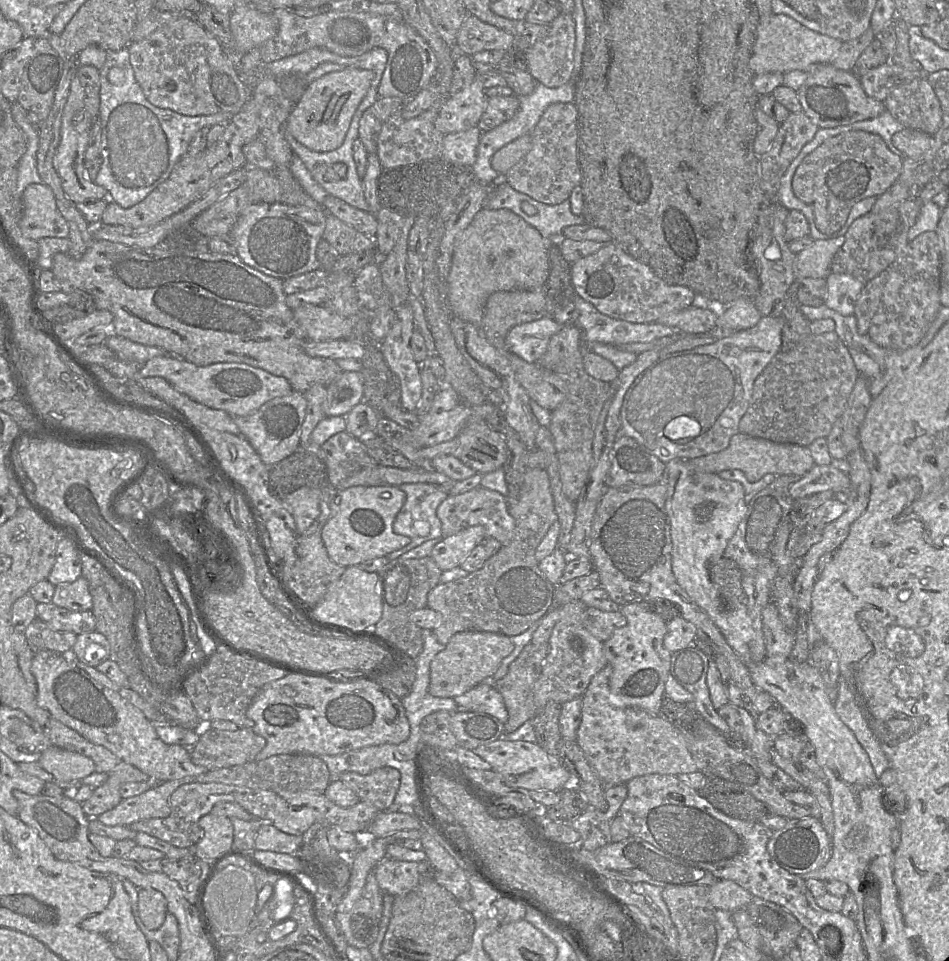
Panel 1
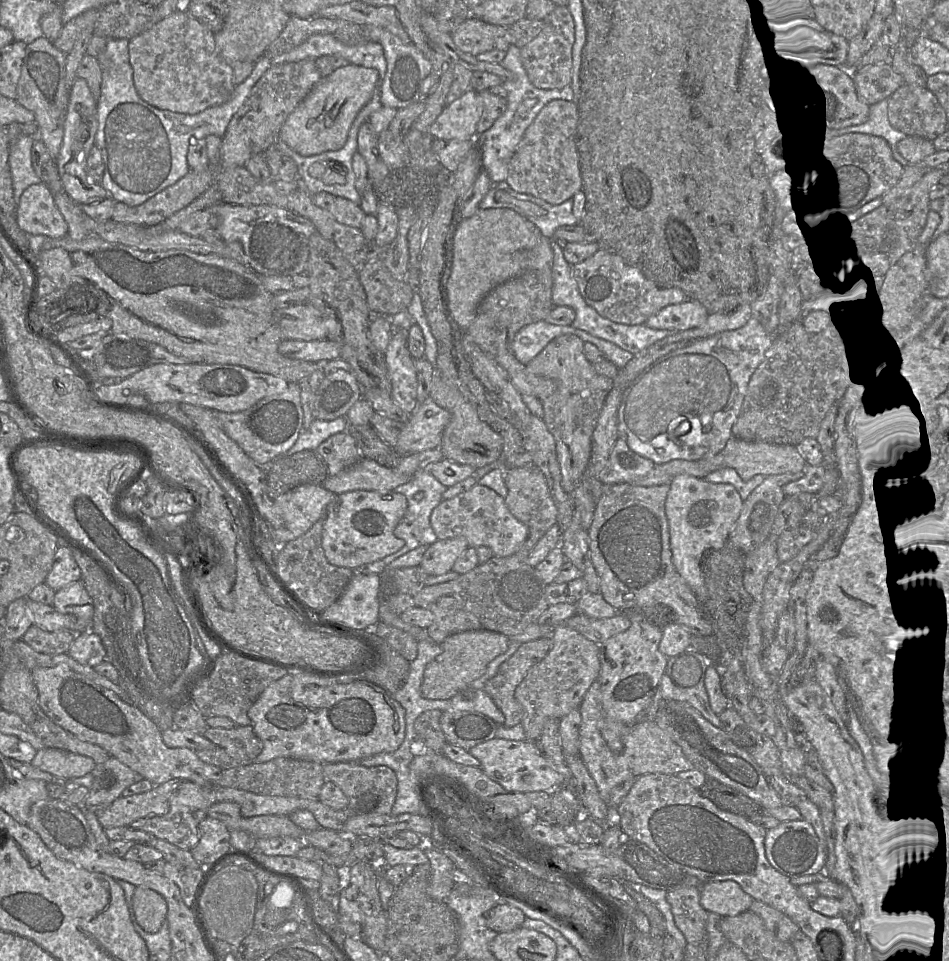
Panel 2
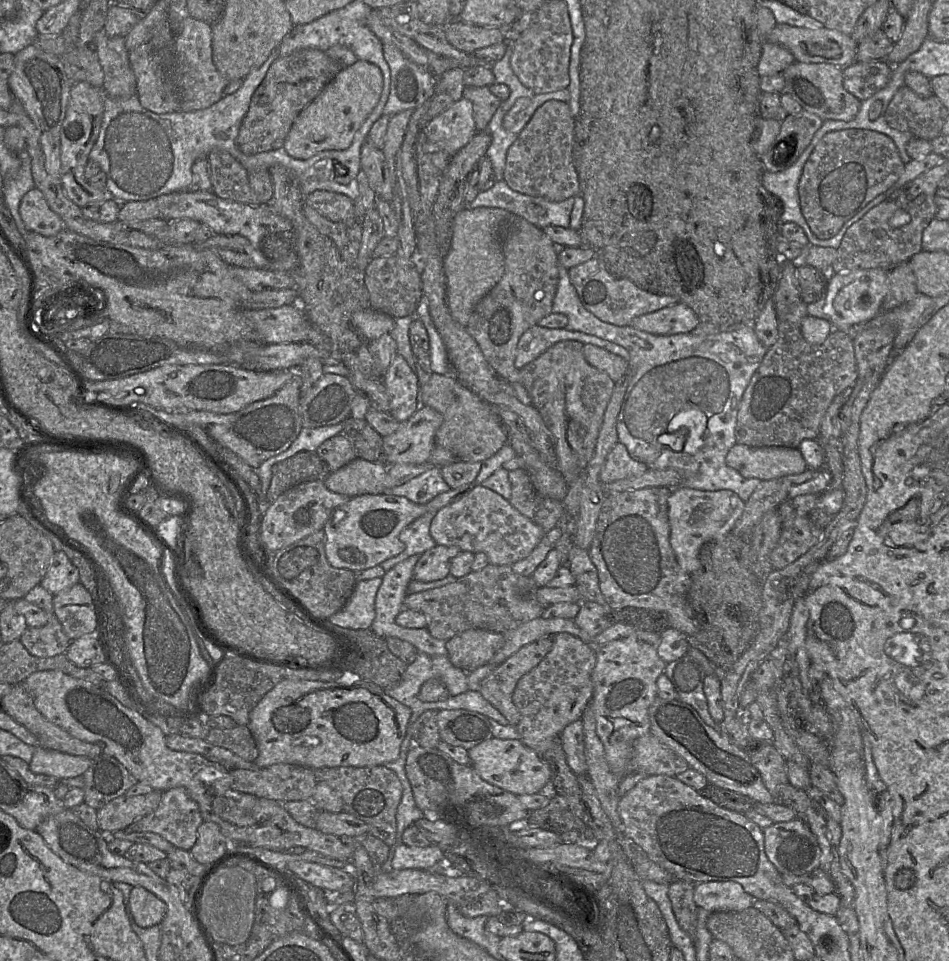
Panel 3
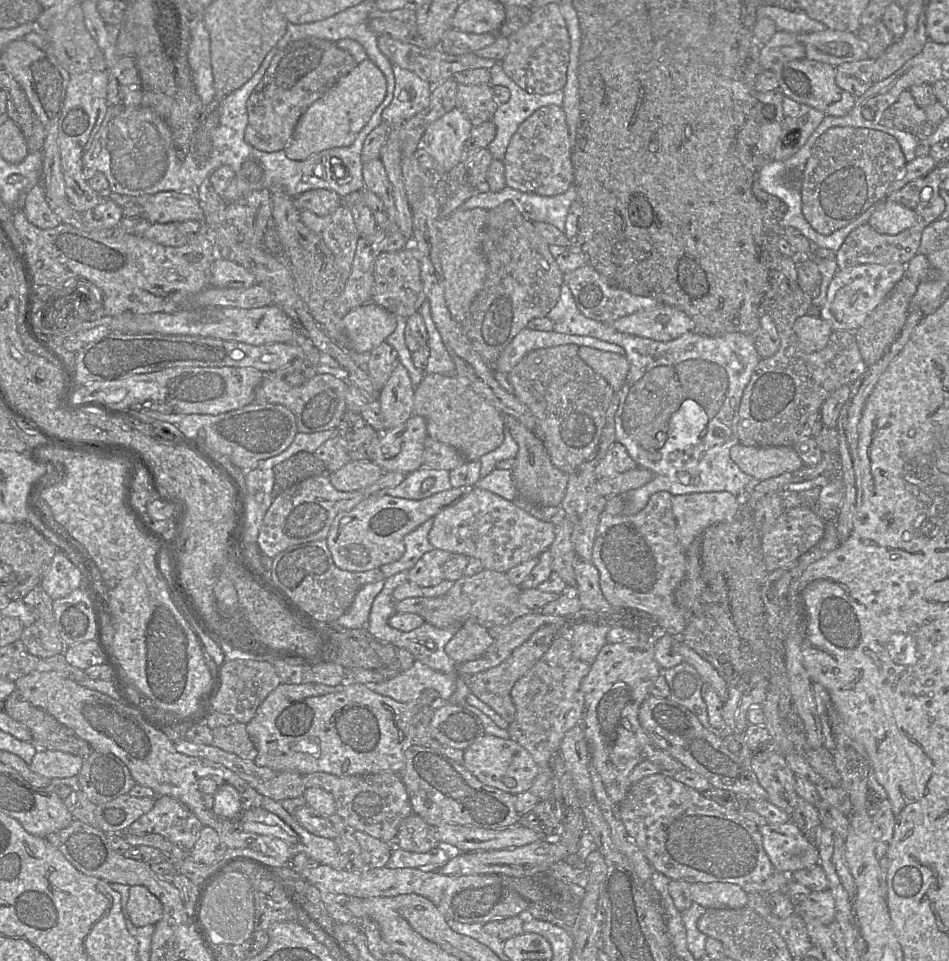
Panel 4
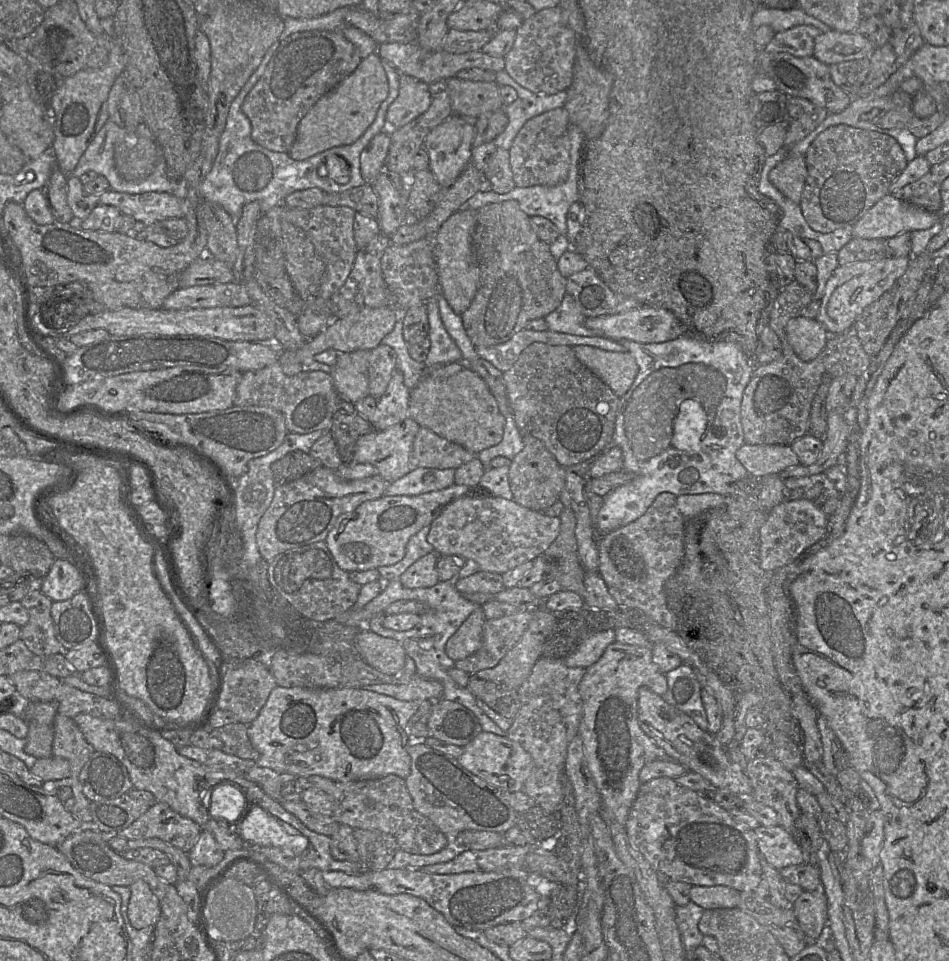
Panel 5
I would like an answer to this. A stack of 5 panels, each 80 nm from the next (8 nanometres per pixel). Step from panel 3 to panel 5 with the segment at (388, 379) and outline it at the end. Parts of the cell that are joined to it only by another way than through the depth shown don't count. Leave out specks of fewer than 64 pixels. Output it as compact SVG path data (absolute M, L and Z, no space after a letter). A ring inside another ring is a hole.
M396 369L387 386L385 393L378 400L374 415L370 421L373 430L384 431L408 418L410 389L404 384L403 374Z

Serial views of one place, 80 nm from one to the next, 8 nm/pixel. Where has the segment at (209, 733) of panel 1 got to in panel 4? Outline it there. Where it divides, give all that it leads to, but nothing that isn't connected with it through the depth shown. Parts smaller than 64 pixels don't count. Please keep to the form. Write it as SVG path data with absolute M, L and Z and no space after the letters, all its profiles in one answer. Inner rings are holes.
M236 722L229 726L218 726L211 732L212 745L245 760L253 761L257 757L258 751L247 733L246 724Z

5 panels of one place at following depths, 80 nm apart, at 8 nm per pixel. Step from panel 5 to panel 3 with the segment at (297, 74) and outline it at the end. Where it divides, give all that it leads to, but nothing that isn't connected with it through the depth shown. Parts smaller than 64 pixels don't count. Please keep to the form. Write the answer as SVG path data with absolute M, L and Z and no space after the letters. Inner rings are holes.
M302 49L277 58L251 97L236 138L239 150L246 155L255 155L282 148L299 113L343 68L340 62L318 49Z

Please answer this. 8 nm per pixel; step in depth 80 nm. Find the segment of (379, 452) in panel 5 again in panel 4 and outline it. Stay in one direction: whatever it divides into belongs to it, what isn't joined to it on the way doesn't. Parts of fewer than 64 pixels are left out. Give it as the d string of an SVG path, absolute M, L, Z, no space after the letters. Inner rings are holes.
M413 414L403 424L380 433L370 461L383 472L408 474L422 467L426 420Z

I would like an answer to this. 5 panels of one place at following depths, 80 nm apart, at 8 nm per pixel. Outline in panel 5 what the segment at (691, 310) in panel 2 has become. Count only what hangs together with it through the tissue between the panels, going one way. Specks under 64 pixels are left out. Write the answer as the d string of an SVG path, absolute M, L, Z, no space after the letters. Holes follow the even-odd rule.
M641 306L629 311L599 317L588 317L585 326L596 336L614 341L631 340L643 344L663 343L677 339L683 335L683 327L678 319L668 310L651 306Z

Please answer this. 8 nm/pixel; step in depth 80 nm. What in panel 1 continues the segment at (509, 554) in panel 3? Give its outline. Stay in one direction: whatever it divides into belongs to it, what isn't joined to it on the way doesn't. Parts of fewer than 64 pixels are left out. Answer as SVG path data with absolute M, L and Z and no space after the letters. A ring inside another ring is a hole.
M477 486L459 495L448 495L438 506L436 515L441 522L441 536L449 537L471 526L482 525L486 538L497 539L501 545L508 544L514 535L515 520L509 513L506 497L495 490Z

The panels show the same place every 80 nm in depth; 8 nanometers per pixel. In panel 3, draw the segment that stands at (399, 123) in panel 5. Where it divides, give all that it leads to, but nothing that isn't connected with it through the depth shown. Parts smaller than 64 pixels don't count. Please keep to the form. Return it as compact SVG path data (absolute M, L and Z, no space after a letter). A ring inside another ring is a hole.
M383 45L391 71L390 94L382 114L393 116L422 106L434 94L437 78L407 59L394 45Z

